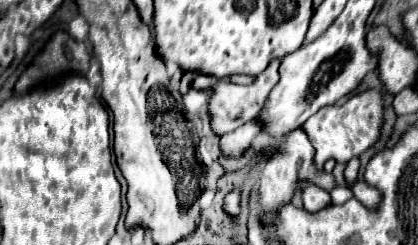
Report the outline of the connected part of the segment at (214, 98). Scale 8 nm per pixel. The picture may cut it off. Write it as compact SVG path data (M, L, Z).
M273 60L269 64L267 70L263 70L253 84L249 86L241 86L241 84L233 84L233 82L217 82L213 84L213 92L209 96L209 118L211 118L211 130L221 136L225 132L237 130L239 126L243 126L245 122L255 118L255 112L259 112L259 108L263 108L263 100L267 100L269 92L273 90L273 86L279 82L279 60Z

